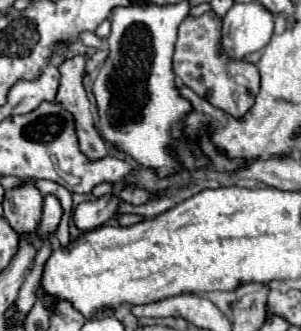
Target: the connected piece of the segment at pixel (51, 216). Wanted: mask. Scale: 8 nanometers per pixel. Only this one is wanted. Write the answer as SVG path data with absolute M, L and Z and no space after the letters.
M52 195L44 197L44 211L42 211L42 219L40 219L40 225L38 225L38 233L40 235L54 233L58 223L60 223L60 217L62 217L60 201L56 197L52 197Z

